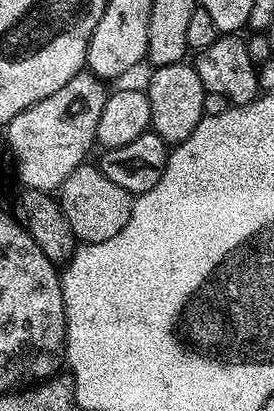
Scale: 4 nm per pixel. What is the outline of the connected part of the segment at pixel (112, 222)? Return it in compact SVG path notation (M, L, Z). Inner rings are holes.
M86 162L81 164L64 180L59 189L61 209L71 222L71 230L77 236L81 244L94 244L95 242L107 242L107 238L115 238L127 222L131 222L134 193L123 190L116 182L111 182L107 174L101 172L96 163Z

